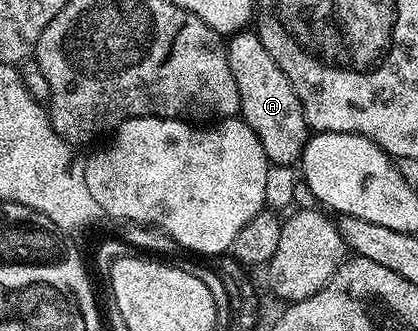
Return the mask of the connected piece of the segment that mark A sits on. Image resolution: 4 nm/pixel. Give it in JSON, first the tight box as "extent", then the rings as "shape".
{"extent":[225,29,311,167],"shape":[[[242,29],[227,39],[225,48],[227,65],[231,65],[231,77],[235,77],[235,86],[239,89],[239,115],[245,124],[259,137],[263,153],[267,153],[270,164],[287,167],[296,164],[305,151],[305,144],[311,134],[305,118],[303,105],[287,81],[287,73],[275,65],[275,57],[263,49],[256,30]]]}

